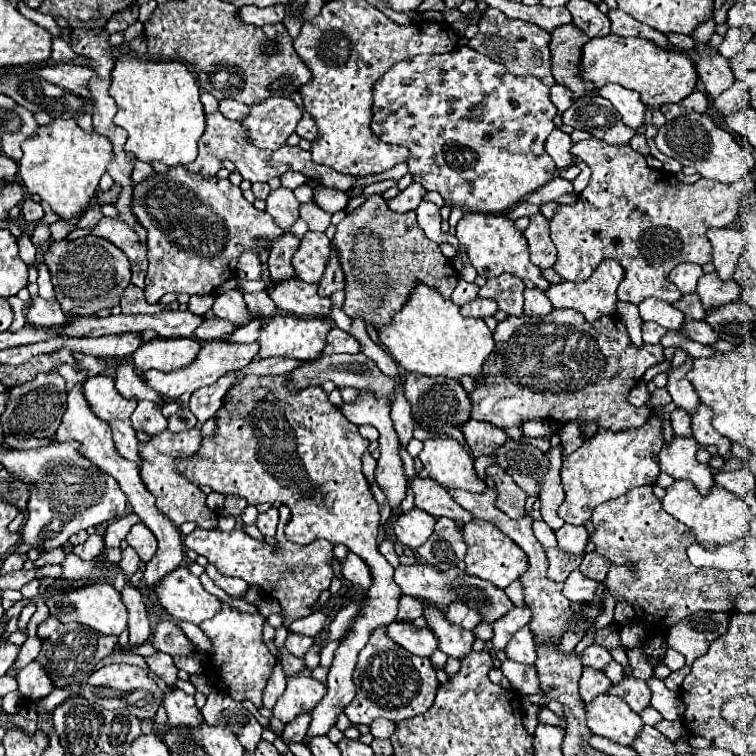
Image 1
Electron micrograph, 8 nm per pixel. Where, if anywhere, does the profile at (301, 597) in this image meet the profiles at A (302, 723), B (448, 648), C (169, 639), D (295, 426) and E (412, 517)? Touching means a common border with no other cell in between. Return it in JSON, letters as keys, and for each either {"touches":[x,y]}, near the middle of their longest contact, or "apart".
{"A":"apart","B":"apart","C":"apart","D":{"touches":[298,543]},"E":"apart"}

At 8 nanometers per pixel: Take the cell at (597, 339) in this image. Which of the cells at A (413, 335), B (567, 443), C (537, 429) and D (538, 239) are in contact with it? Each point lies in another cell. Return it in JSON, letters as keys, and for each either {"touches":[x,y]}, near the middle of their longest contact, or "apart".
{"A":{"touches":[488,357]},"B":{"touches":[572,421]},"C":{"touches":[534,419]},"D":"apart"}

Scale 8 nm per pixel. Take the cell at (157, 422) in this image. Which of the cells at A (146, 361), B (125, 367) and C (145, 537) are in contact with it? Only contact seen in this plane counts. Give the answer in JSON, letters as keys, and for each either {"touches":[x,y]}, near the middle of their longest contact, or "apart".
{"A":"apart","B":{"touches":[151,401]},"C":"apart"}

